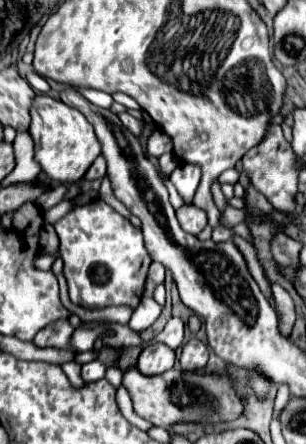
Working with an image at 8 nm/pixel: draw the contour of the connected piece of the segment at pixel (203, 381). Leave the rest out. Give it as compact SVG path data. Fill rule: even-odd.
M131 366L123 372L121 384L127 388L131 396L135 414L161 428L167 428L175 422L233 420L243 412L243 406L235 396L235 392L231 390L229 382L217 376L179 372L179 370L167 370L167 374L159 374L159 376L145 376L139 372L137 366Z

